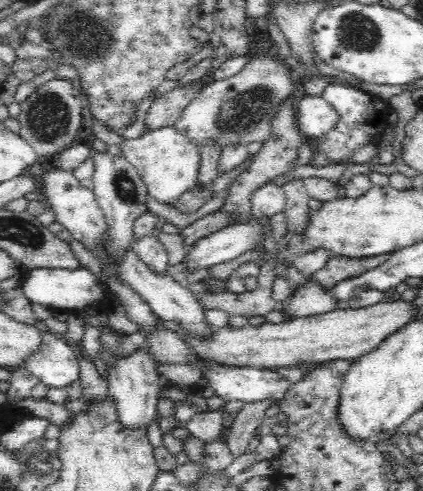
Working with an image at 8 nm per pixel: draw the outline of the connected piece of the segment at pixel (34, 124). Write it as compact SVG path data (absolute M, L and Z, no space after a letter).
M52 79L41 84L20 104L20 113L17 116L20 122L18 135L40 156L51 156L62 152L74 144L75 137L82 126L82 95L77 83L68 79Z

